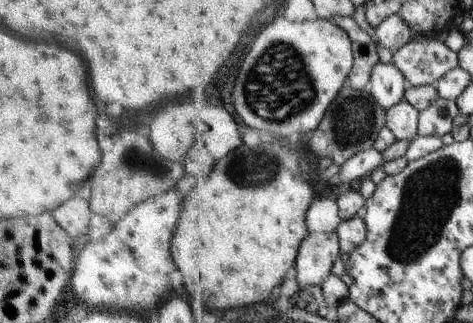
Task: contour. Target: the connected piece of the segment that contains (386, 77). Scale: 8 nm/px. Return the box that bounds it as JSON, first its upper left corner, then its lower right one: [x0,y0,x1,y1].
[369,60,408,112]

